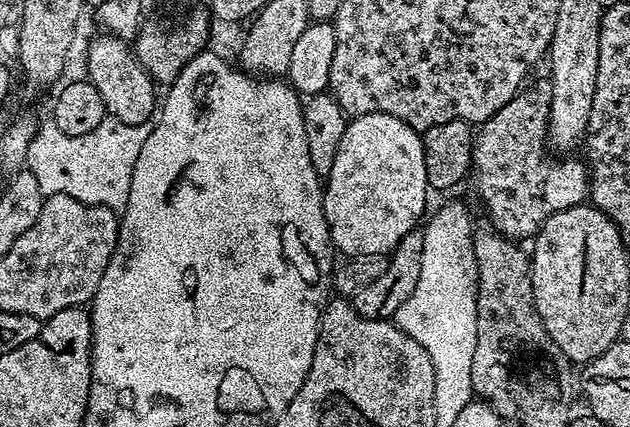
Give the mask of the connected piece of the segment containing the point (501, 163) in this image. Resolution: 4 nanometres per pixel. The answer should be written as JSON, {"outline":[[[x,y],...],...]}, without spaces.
{"outline":[[[546,90],[543,91],[527,91],[515,95],[509,102],[506,103],[501,109],[497,109],[497,113],[493,113],[493,117],[489,117],[478,128],[477,134],[473,139],[473,146],[471,148],[471,170],[469,172],[470,182],[475,182],[475,187],[479,190],[479,195],[483,198],[483,203],[487,206],[487,215],[491,218],[490,226],[494,228],[498,234],[502,235],[505,239],[512,241],[527,241],[534,240],[535,236],[543,227],[543,222],[550,217],[553,213],[564,211],[570,207],[580,206],[588,198],[589,195],[589,168],[582,158],[571,159],[575,157],[555,157],[559,159],[550,159],[547,156],[548,148],[545,146],[547,143],[547,118],[551,109],[551,97]]]}

